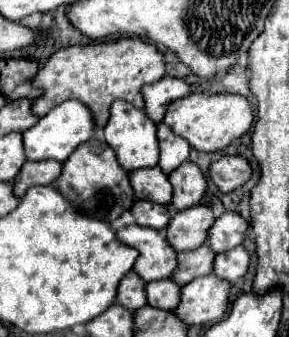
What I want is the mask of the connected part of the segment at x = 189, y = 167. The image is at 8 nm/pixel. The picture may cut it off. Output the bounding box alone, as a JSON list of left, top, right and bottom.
[168,161,208,211]

